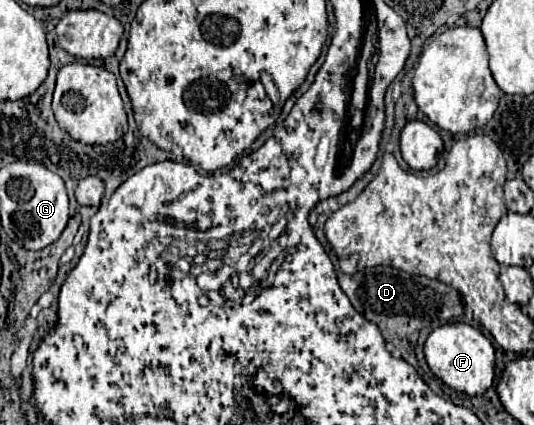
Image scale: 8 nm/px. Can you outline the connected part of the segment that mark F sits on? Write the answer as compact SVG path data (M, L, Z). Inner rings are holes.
M448 323L434 329L424 343L424 355L430 365L430 371L440 377L448 387L460 393L484 393L494 381L494 347L490 339L486 339L482 331L474 329L472 325Z

